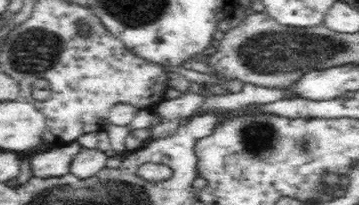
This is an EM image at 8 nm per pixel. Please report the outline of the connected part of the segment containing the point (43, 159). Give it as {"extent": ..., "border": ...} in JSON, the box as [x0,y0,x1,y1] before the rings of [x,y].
{"extent":[31,141,82,179],"border":[[[77,141],[66,145],[52,143],[51,150],[33,155],[31,161],[33,175],[42,179],[66,175],[71,172],[74,156],[77,156],[82,148]]]}

